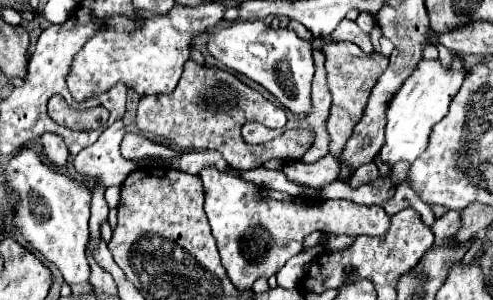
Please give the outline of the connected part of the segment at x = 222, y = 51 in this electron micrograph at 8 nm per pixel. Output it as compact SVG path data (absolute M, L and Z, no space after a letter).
M237 21L229 27L211 29L207 51L221 65L263 85L279 99L283 107L293 111L297 117L305 117L311 111L311 79L315 71L311 45L299 39L295 31L273 29L263 21Z

